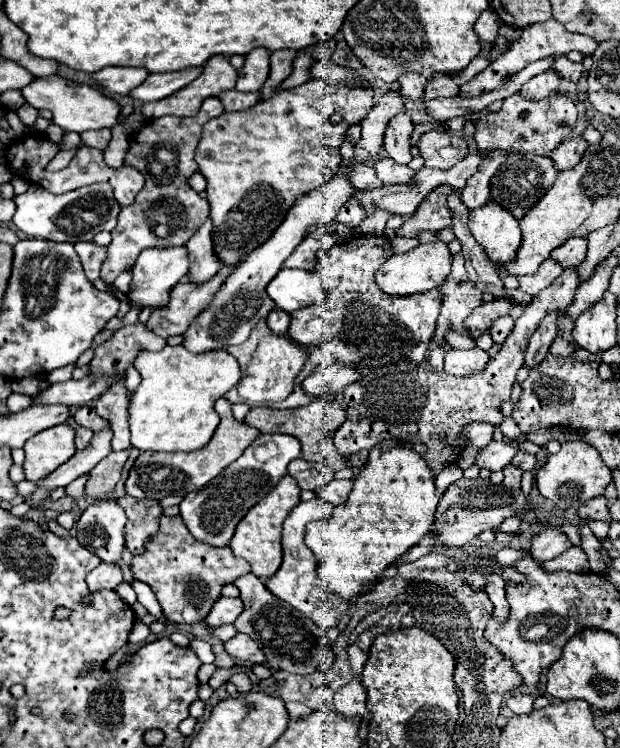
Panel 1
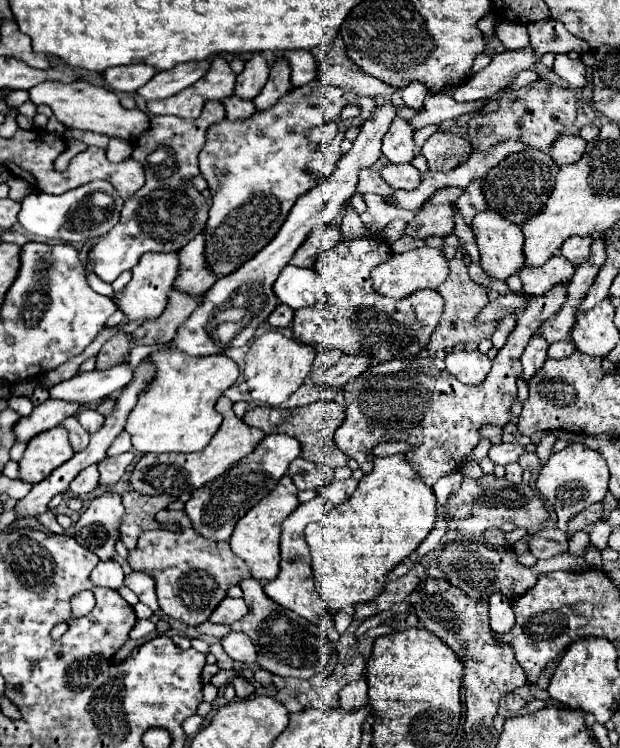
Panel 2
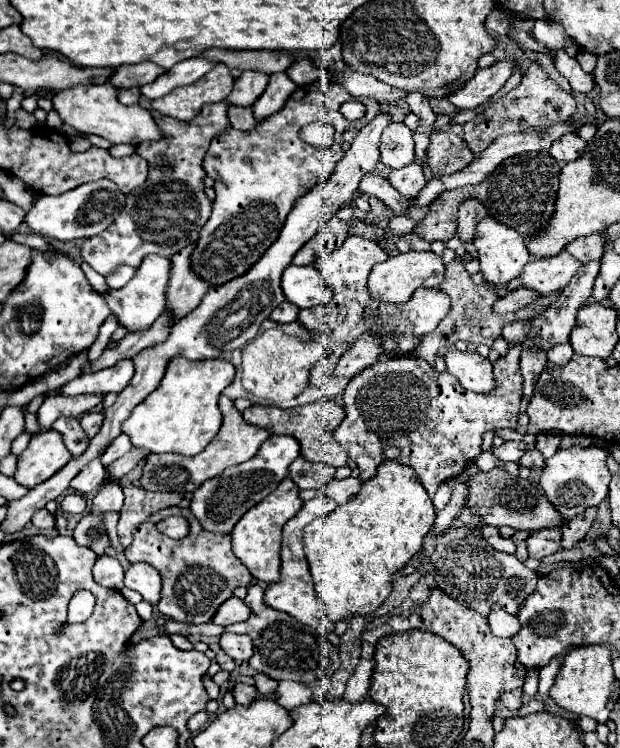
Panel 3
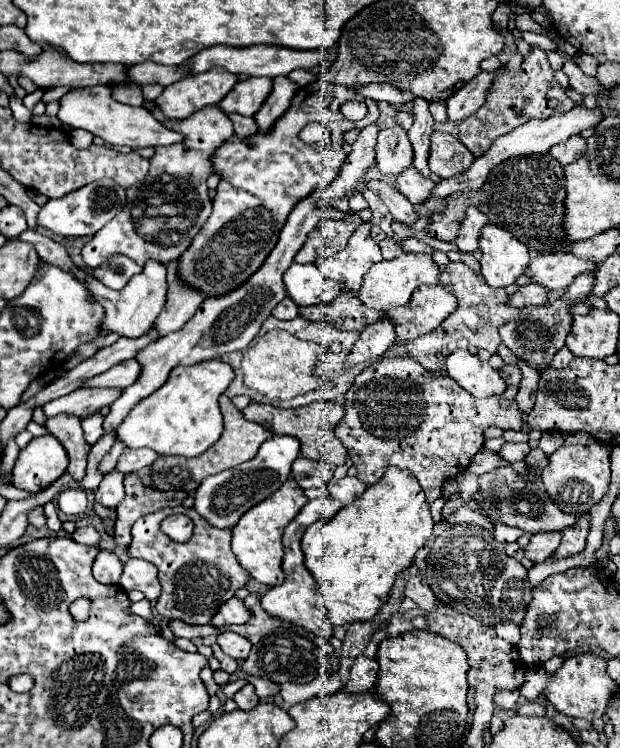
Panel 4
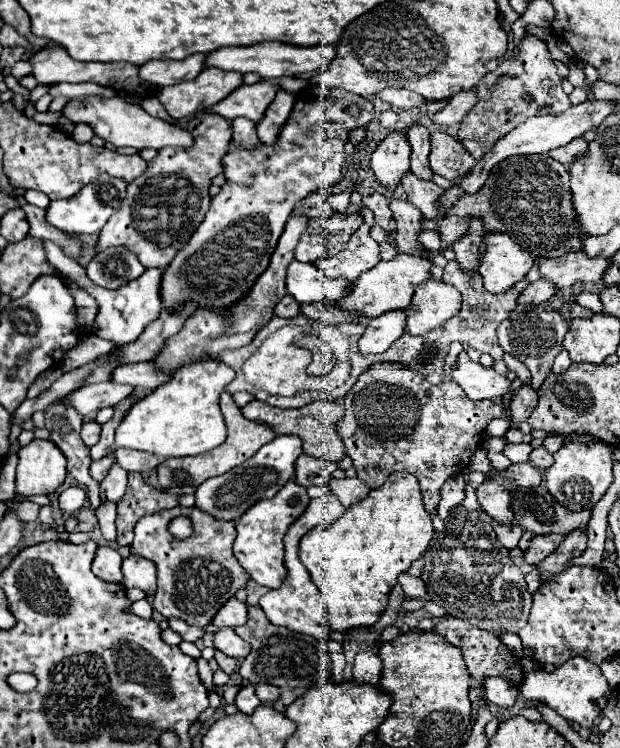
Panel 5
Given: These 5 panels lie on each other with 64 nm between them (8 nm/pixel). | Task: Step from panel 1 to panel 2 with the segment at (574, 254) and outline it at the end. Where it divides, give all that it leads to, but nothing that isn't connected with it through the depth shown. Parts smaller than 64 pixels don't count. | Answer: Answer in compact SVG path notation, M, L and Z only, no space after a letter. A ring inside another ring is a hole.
M572 236L572 240L566 240L560 248L560 254L570 260L574 266L580 266L582 262L588 260L590 256L590 242L592 242L592 236Z

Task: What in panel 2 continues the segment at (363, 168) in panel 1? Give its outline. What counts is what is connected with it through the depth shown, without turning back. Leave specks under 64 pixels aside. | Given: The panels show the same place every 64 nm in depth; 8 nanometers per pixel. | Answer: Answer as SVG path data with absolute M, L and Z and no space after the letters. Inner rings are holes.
M364 168L364 172L360 172L360 182L358 182L358 192L360 194L380 194L380 196L390 196L394 190L380 178L378 170L374 168Z

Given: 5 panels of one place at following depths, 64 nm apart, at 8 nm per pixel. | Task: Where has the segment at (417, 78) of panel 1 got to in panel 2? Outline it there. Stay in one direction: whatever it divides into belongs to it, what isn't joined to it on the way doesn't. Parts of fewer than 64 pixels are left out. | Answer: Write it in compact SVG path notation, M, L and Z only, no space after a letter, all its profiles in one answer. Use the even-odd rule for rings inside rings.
M408 84L408 88L402 88L402 100L404 104L422 110L422 102L428 94L428 88L424 88L424 84Z

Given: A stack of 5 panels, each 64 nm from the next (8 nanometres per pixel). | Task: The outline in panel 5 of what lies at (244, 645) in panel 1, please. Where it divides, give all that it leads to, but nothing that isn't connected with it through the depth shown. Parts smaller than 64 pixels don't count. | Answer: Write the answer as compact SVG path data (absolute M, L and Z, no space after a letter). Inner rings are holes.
M222 628L216 632L214 646L232 658L246 658L250 654L250 646L230 628Z

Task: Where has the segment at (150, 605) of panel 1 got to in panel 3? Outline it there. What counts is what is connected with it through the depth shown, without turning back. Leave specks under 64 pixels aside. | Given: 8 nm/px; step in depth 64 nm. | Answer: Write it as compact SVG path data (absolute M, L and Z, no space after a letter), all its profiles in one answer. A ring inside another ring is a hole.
M142 562L140 564L130 564L130 568L126 570L126 576L124 576L124 586L142 594L142 598L146 602L150 602L152 606L158 604L160 576L148 564L142 564Z

